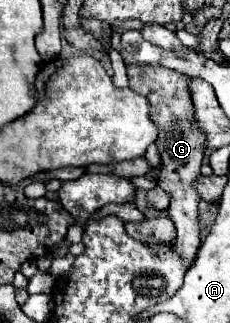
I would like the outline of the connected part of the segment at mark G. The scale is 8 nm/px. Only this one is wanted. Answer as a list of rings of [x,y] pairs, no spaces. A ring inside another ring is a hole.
[[[141,65],[141,67],[129,67],[129,89],[135,93],[141,93],[149,99],[151,103],[151,119],[159,125],[159,153],[161,153],[161,173],[159,173],[159,187],[171,197],[169,205],[169,217],[173,219],[177,227],[177,237],[175,237],[175,249],[189,261],[193,263],[197,249],[199,249],[199,213],[197,205],[201,201],[195,185],[201,177],[201,161],[203,161],[203,135],[193,119],[193,105],[189,97],[189,77],[183,73],[177,73],[173,69],[165,67],[151,67],[151,65]]]

